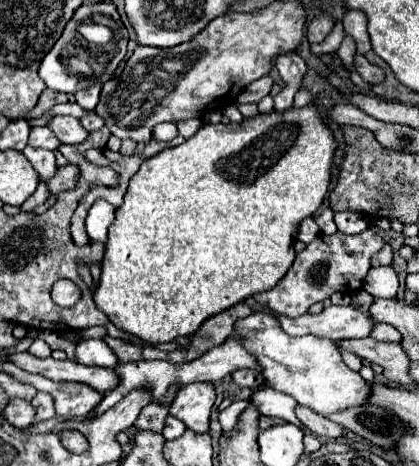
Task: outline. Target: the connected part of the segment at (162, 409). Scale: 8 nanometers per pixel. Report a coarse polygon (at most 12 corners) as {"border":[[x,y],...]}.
{"border":[[147,404],[135,428],[161,432],[169,406]]}

